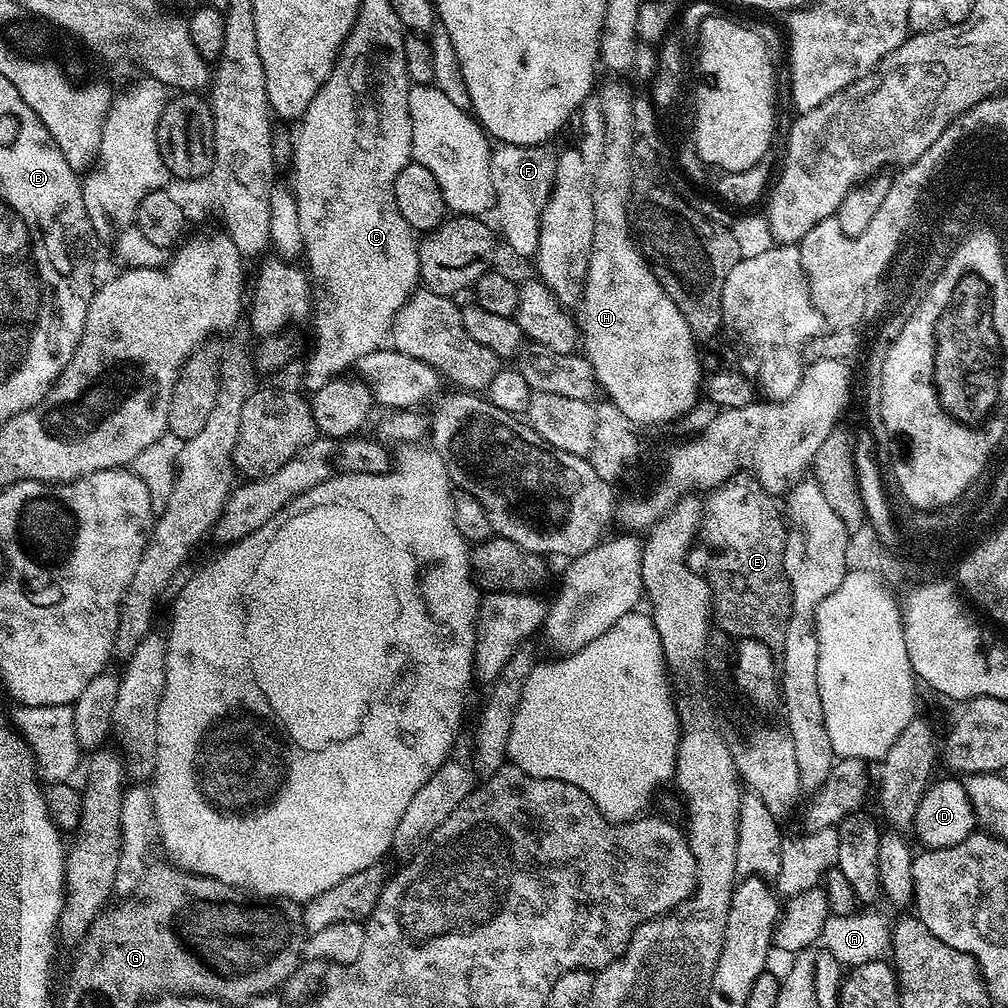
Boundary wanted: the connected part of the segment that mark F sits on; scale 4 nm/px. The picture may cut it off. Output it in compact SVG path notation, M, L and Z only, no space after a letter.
M502 142L495 143L492 147L491 158L490 158L490 180L492 188L491 193L492 193L492 198L494 198L495 202L494 206L496 208L496 218L498 220L498 222L496 221L496 226L497 229L499 230L503 243L505 240L507 246L516 255L522 258L531 259L532 257L535 257L538 248L538 238L540 237L540 220L542 216L542 210L545 208L546 202L549 200L549 195L552 193L553 186L556 182L558 152L557 149L554 150L552 147L553 145L550 144L534 144L530 147L522 147L518 146L517 144L502 143Z

